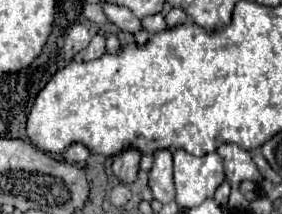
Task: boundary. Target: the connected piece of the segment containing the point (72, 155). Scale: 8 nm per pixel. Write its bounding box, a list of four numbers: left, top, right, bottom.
[63,144,89,164]

